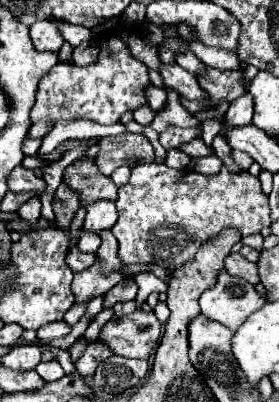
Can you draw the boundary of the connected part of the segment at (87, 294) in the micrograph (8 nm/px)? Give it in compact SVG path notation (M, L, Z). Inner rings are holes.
M110 230L100 232L102 244L96 252L96 264L90 268L74 274L72 280L72 292L76 298L76 304L88 302L96 296L106 294L112 286L120 284L126 274L122 274L122 262L118 260L118 244L114 242L114 234Z

